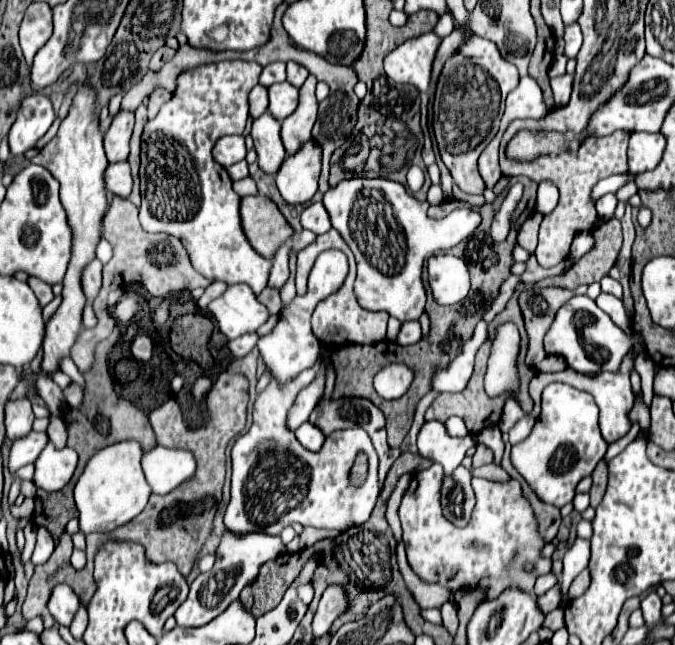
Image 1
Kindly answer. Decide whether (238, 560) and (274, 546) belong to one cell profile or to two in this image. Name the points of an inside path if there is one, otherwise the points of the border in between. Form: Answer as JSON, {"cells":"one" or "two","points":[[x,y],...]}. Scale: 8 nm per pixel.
{"cells":"one","points":[[253,549]]}

